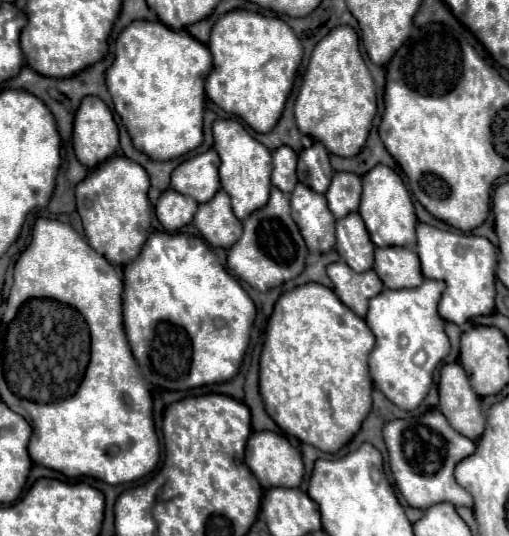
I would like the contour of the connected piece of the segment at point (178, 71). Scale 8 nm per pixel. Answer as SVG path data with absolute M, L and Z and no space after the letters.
M134 21L116 39L116 57L106 71L106 85L114 109L124 121L132 145L144 151L152 161L176 159L202 143L204 117L204 81L212 67L212 55L204 43L188 33L176 33L160 21Z

